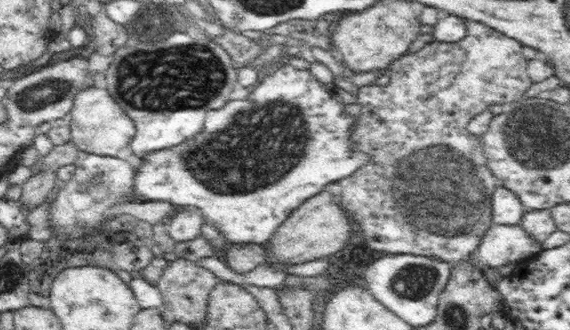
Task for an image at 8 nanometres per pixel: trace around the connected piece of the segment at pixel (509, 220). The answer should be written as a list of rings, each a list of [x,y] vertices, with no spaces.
[[[500,185],[492,194],[491,223],[515,225],[520,223],[525,208],[520,199],[512,192],[511,187]]]

